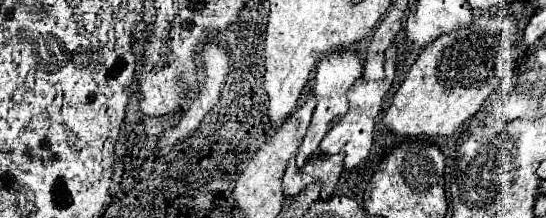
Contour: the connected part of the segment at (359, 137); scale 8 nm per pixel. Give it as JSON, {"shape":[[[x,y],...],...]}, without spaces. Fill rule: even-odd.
{"shape":[[[391,44],[387,48],[387,54],[385,54],[385,78],[383,80],[357,80],[349,92],[347,92],[347,100],[349,100],[349,112],[341,118],[341,122],[337,126],[333,126],[329,130],[329,134],[323,138],[321,146],[319,146],[319,152],[321,154],[339,154],[343,152],[345,154],[345,168],[355,168],[357,164],[361,164],[367,156],[369,156],[369,150],[371,150],[371,144],[373,144],[373,126],[375,126],[375,118],[381,110],[381,104],[383,104],[383,98],[387,94],[387,90],[391,88],[393,84],[393,78],[395,78],[395,70],[397,70],[397,46]]]}

